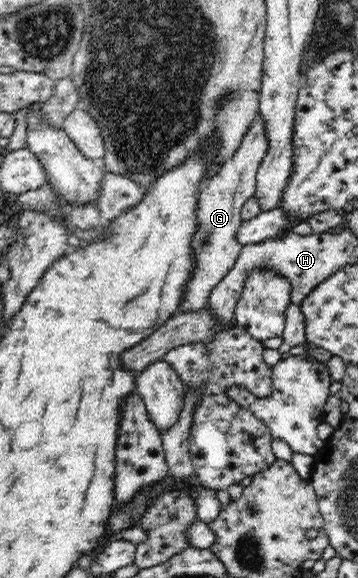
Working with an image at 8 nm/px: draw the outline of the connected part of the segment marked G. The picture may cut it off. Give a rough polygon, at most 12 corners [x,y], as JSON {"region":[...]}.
{"region":[[259,114],[199,193],[180,311],[201,310],[233,268],[245,201],[267,152]]}

